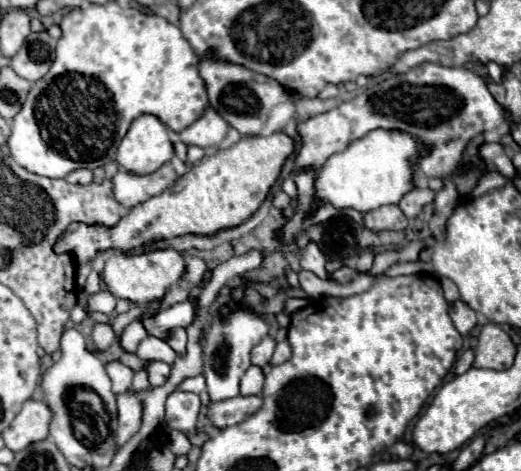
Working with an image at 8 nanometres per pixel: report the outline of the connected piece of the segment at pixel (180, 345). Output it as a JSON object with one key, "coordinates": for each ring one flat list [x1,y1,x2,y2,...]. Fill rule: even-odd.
{"coordinates":[[174,329,168,333,168,345,176,351,176,353,184,353,186,351,186,329]]}

